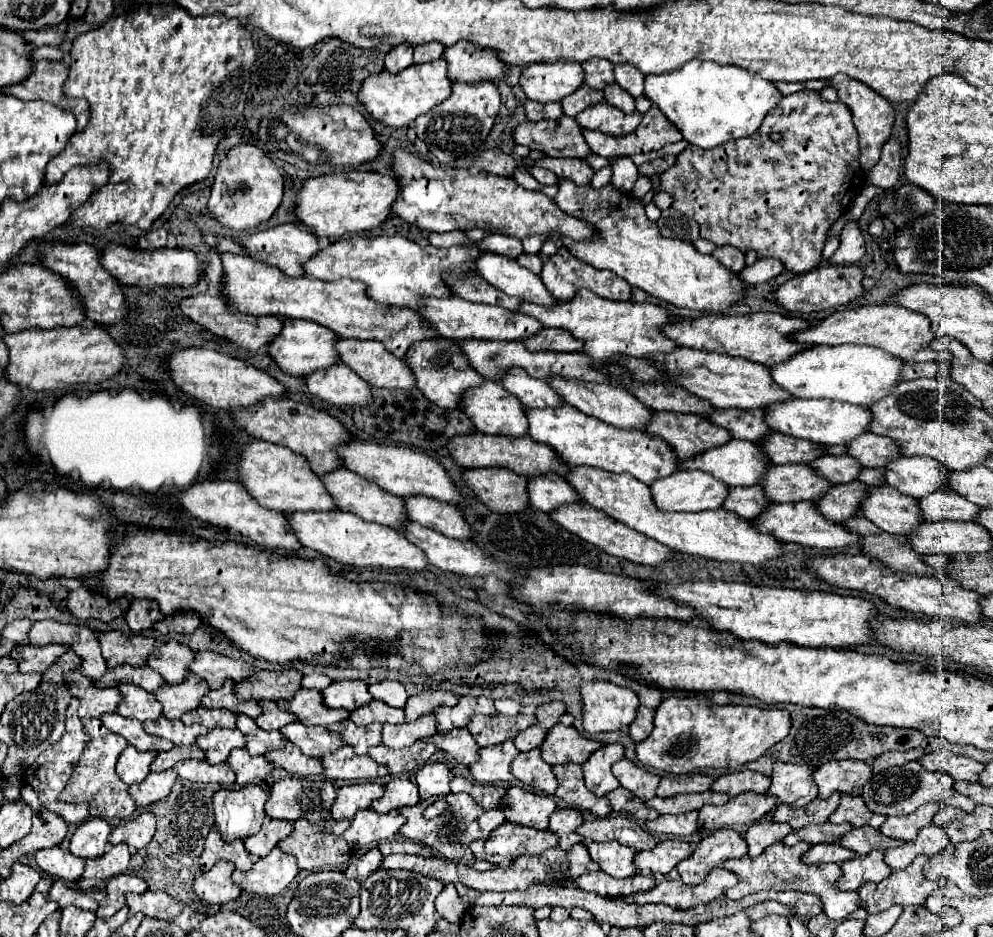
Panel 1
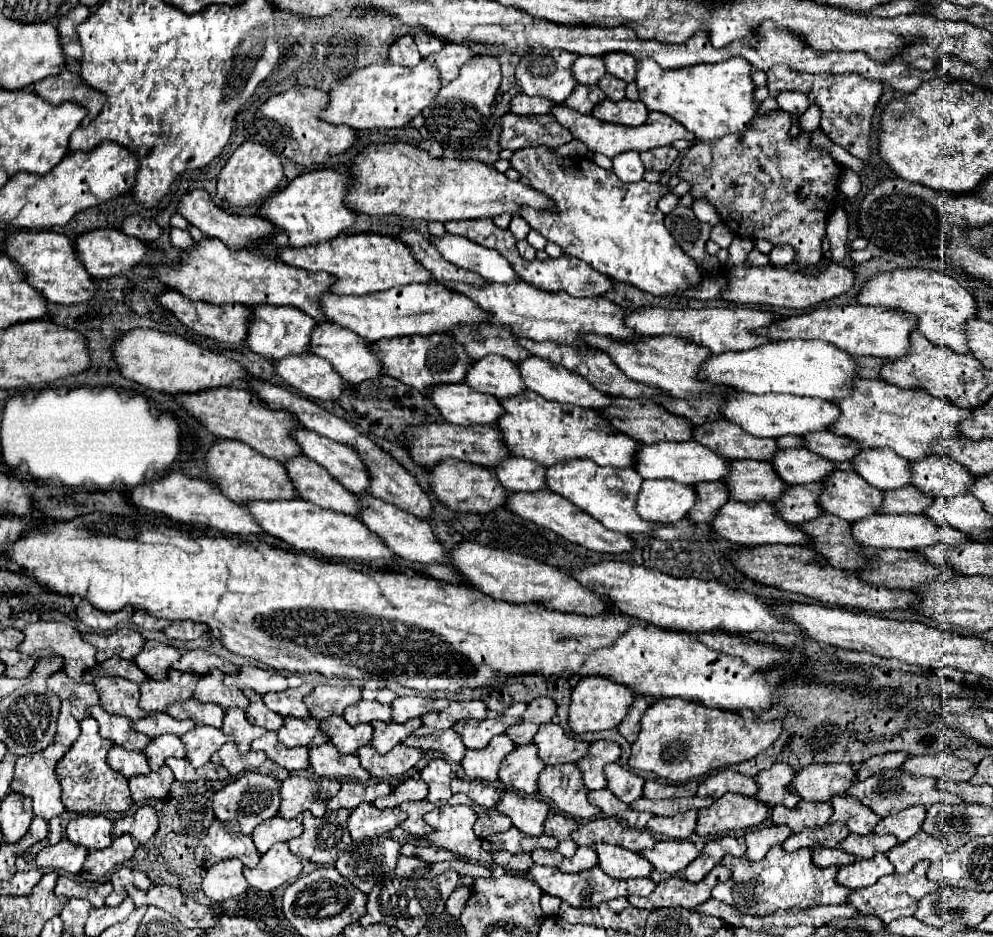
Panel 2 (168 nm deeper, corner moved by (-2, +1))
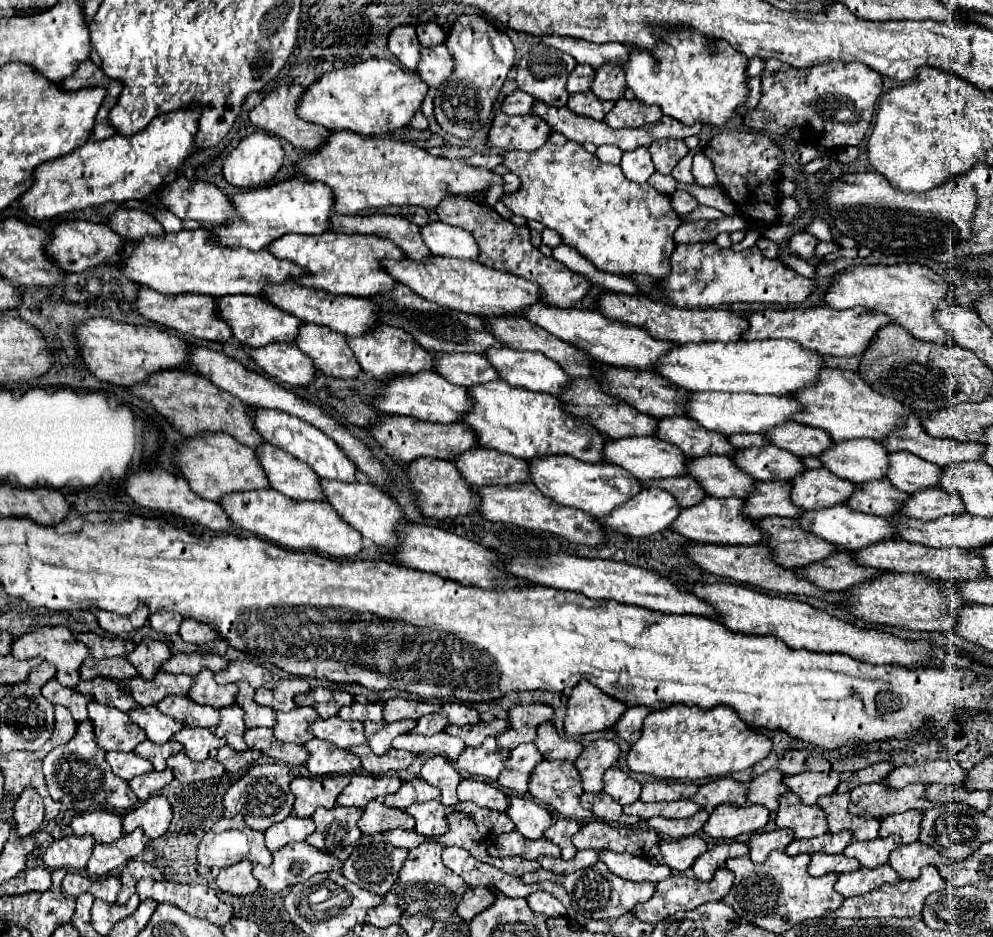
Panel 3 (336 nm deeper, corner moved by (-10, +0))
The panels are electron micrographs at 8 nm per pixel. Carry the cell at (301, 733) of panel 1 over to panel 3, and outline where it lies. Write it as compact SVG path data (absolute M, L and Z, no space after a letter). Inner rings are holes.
M296 708L292 712L276 712L276 724L272 728L274 738L282 742L296 742L304 744L310 738L310 720L304 714L298 714Z

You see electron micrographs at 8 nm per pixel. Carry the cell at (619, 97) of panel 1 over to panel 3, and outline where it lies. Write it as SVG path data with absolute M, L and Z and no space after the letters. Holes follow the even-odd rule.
M606 64L594 70L594 82L590 88L602 100L618 100L626 90L624 72L614 64Z

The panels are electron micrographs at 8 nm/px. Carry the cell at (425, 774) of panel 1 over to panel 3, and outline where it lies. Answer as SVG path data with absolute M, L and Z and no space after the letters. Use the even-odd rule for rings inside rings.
M434 756L434 758L430 758L430 760L422 766L420 776L422 776L428 784L440 788L440 792L442 792L440 802L442 802L444 806L454 806L454 804L458 804L456 786L460 784L462 778L460 778L460 774L456 772L456 768L452 766L452 762L450 762L448 758L444 758L444 756Z

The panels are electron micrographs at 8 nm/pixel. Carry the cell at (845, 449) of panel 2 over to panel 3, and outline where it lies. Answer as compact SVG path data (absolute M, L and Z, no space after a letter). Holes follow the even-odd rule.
M786 422L786 426L774 426L764 438L796 456L820 456L830 446L830 436L824 430L810 428L798 422Z

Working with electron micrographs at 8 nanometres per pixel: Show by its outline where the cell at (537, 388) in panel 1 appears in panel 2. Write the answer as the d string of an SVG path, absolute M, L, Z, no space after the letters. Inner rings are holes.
M488 355L476 361L470 367L464 383L470 385L472 389L478 389L480 393L494 395L498 399L516 397L526 391L518 367L508 357L498 357L498 355Z

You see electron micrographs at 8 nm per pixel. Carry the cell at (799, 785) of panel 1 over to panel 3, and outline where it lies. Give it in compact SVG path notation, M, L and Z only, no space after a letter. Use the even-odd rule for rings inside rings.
M768 770L748 784L748 802L766 806L770 812L778 810L780 794L788 792L784 776L778 770Z

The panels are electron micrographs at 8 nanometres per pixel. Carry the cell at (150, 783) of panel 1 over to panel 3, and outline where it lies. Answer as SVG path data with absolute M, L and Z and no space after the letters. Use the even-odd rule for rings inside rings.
M166 768L162 772L148 772L146 776L138 776L138 778L132 778L128 784L130 788L134 790L134 794L138 796L140 802L148 800L150 796L158 794L168 782L172 782L174 776L172 776L172 770Z

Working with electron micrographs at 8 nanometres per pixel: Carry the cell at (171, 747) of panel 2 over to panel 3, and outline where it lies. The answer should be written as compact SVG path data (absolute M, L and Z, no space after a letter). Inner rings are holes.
M144 740L138 744L138 748L134 750L138 756L146 758L152 762L154 770L164 770L166 768L166 758L172 756L172 754L178 754L182 752L182 744L170 740L166 744L156 744L156 742L150 742L150 740Z

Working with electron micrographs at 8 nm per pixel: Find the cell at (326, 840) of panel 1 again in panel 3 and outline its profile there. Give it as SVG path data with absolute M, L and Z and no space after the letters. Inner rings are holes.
M334 806L330 810L318 808L312 814L312 820L316 822L316 832L306 838L306 842L318 850L334 852L336 848L342 850L350 844L354 844L360 838L358 820L362 812L358 808L340 808Z

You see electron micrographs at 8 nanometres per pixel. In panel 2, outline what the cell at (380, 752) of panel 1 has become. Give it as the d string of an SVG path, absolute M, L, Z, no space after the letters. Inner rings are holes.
M372 745L360 747L356 751L364 769L372 773L372 777L386 779L386 777L401 776L413 768L423 755L423 752L413 747L397 745L386 753L380 755Z

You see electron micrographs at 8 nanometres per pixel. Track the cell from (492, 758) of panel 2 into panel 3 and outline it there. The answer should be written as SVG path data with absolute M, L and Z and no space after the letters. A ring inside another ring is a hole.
M486 738L478 748L464 748L456 760L456 768L472 776L496 780L508 758L508 750L500 748L494 738Z

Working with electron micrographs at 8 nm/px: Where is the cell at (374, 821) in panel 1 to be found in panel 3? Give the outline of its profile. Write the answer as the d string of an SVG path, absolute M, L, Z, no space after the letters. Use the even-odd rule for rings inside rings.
M372 800L364 808L364 814L358 820L358 826L364 834L388 832L388 830L396 830L396 828L414 830L414 818L408 812L402 812L398 808L388 808L380 800Z

